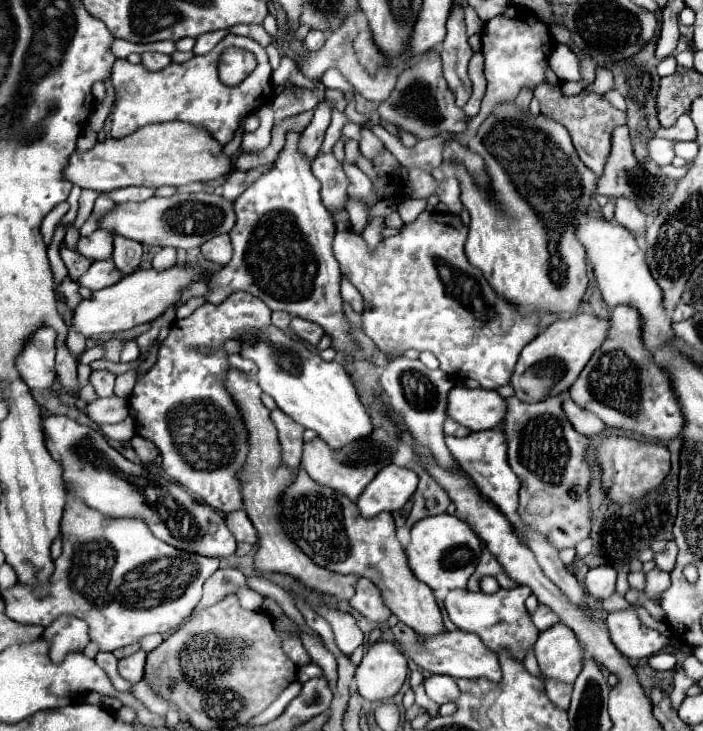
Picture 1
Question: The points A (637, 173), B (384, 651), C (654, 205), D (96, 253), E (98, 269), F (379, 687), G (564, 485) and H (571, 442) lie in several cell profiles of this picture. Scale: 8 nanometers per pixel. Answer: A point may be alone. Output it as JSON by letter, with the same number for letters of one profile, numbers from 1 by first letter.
{"A":1,"B":2,"C":1,"D":3,"E":4,"F":2,"G":5,"H":5}

